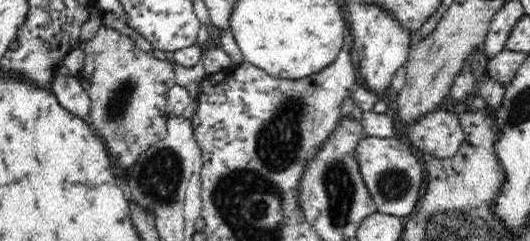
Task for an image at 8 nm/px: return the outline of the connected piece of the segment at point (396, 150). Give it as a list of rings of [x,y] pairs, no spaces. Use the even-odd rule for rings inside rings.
[[[365,136],[355,150],[355,160],[359,165],[361,179],[371,195],[376,211],[395,217],[405,218],[416,210],[419,200],[419,186],[423,180],[423,168],[419,160],[397,138]]]

